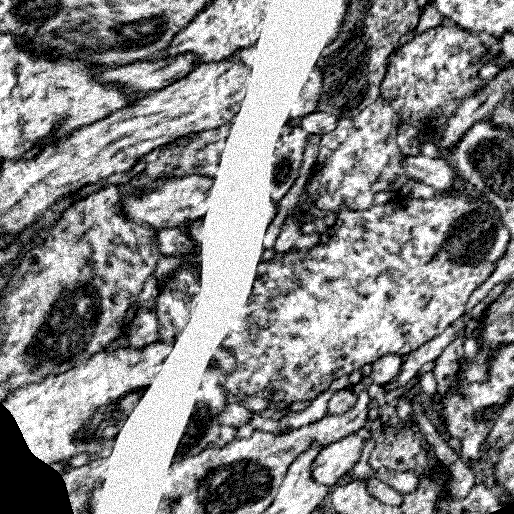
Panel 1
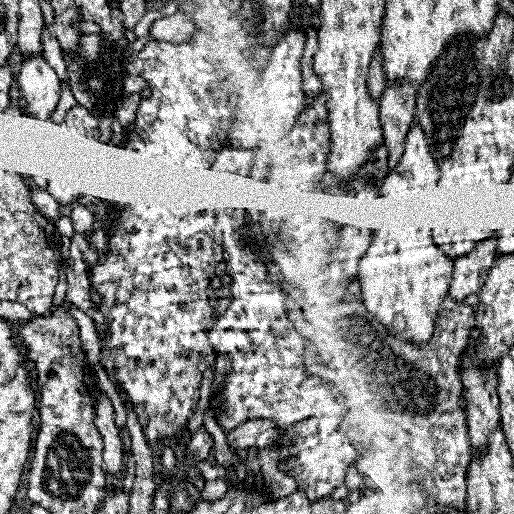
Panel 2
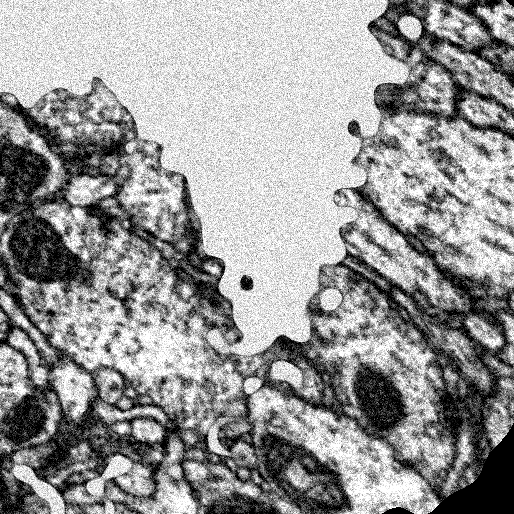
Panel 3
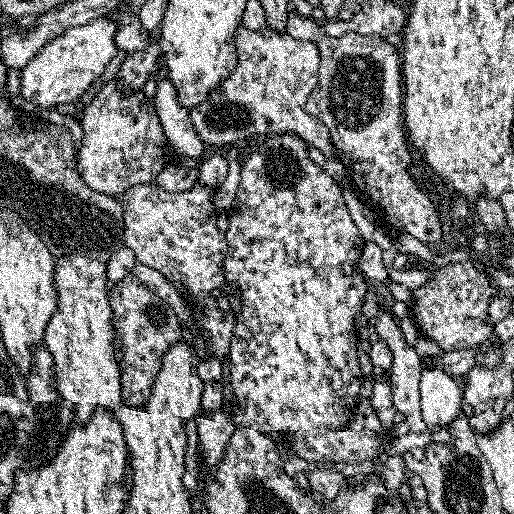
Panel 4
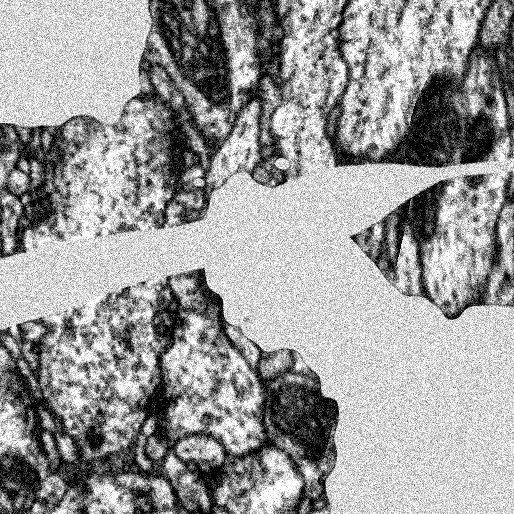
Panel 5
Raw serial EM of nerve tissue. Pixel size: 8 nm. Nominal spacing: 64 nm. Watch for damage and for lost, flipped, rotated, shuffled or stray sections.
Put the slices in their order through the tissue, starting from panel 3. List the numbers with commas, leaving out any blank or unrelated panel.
3, 1, 4, 5, 2

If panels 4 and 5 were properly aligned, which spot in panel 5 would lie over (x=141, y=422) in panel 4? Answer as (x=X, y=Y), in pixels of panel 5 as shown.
(x=310, y=155)

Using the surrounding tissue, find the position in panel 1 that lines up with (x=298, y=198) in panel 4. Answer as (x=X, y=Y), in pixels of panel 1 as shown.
(x=449, y=264)

